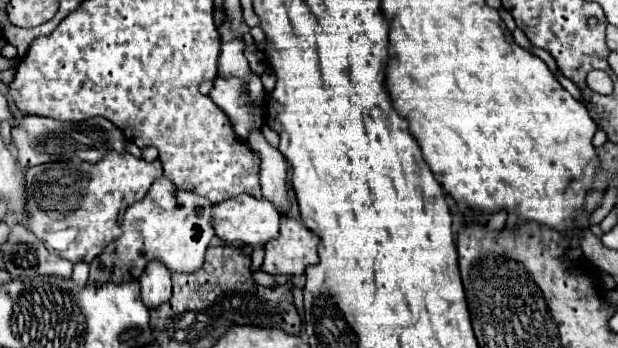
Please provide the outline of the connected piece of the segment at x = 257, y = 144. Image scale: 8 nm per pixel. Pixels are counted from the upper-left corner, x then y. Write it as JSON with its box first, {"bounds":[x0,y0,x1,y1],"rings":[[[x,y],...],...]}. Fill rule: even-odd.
{"bounds":[248,131,290,215],"rings":[[[258,131],[250,133],[248,145],[262,159],[260,181],[262,181],[264,199],[274,203],[280,215],[286,215],[290,211],[290,199],[288,199],[288,187],[286,187],[286,173],[288,173],[286,157],[276,147],[272,147]]]}

